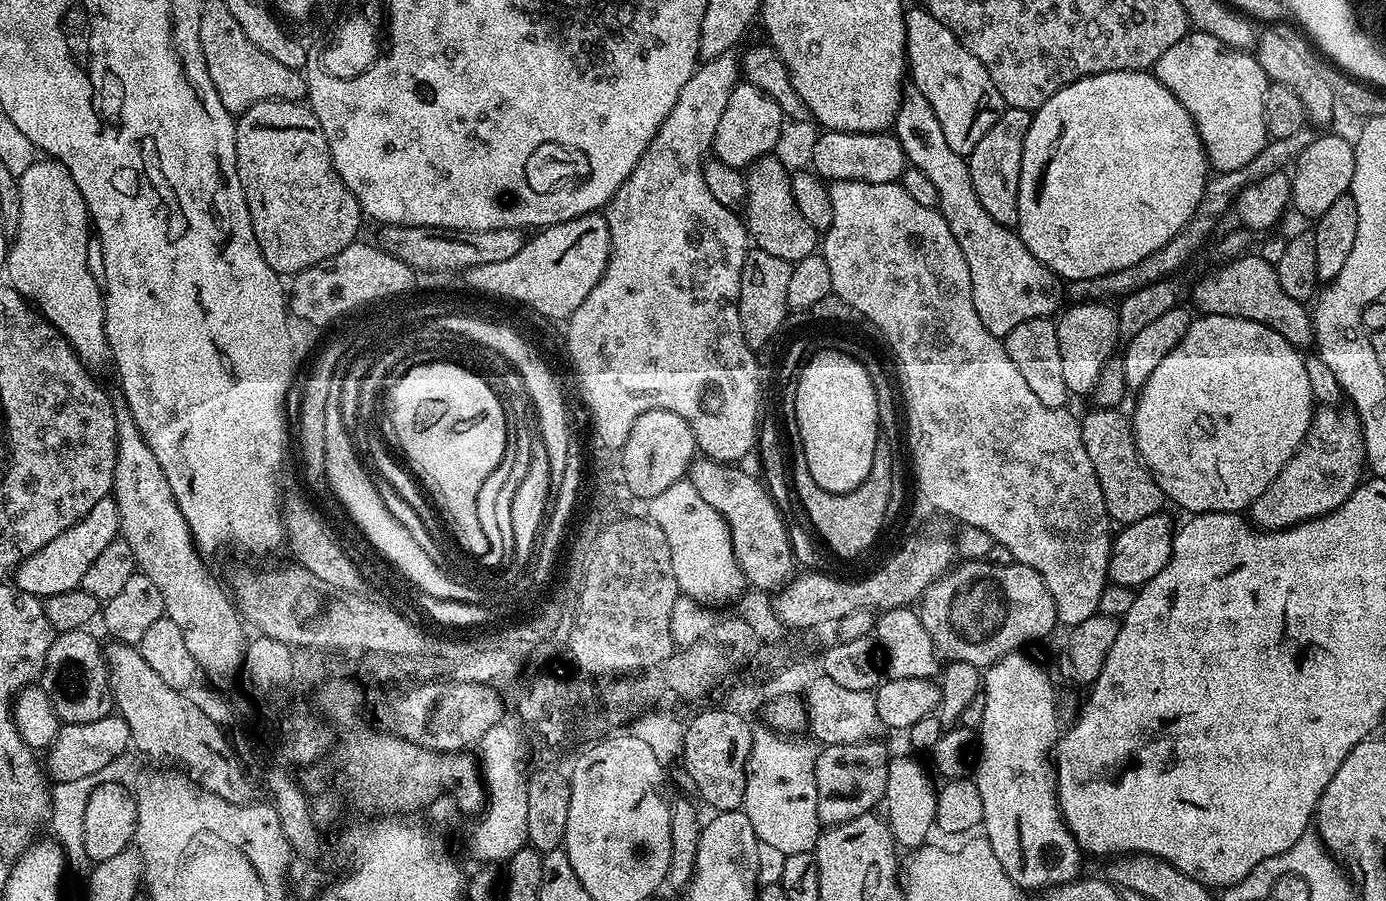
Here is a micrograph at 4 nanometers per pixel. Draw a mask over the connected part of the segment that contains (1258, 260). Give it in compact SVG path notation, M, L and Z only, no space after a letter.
M1245 254L1224 262L1213 276L1197 282L1192 296L1205 316L1229 316L1262 322L1262 326L1270 326L1270 330L1282 334L1282 338L1295 348L1308 350L1313 347L1311 311L1282 290L1274 265L1264 261L1259 254Z

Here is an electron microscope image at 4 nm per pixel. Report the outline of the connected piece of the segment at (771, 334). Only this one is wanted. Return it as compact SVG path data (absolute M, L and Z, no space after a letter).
M753 247L742 266L742 282L740 283L740 321L744 337L753 350L761 350L776 336L776 331L790 316L786 302L786 289L790 283L792 264L789 261L766 254L766 250Z

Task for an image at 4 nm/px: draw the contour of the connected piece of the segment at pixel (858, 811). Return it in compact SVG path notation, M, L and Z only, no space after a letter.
M879 739L859 740L849 744L826 744L816 753L816 785L818 786L818 818L821 825L841 824L850 818L867 816L881 807L886 794L886 778L890 752L880 745Z

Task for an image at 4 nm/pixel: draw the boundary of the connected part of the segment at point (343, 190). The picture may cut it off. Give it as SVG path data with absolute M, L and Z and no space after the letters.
M262 100L257 104L252 104L245 112L241 112L236 120L236 169L238 170L238 178L242 182L246 206L250 210L250 218L254 226L254 238L258 238L262 258L268 263L271 271L277 274L283 274L283 272L297 274L342 250L346 250L346 246L357 243L359 236L356 235L360 232L360 220L362 221L360 203L358 198L354 198L354 194L350 194L346 182L342 182L342 178L338 178L338 170L334 170L334 162L326 134L307 103L299 100Z

